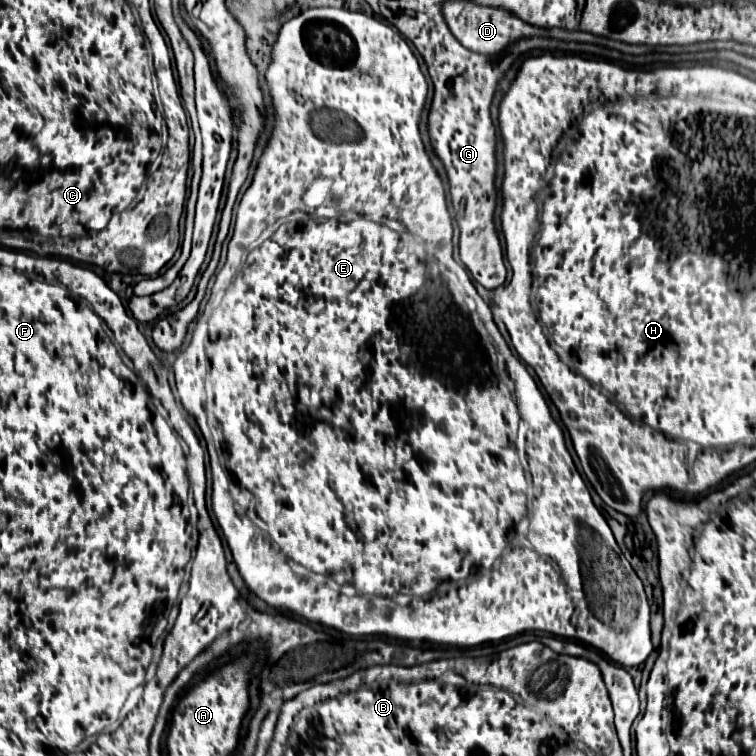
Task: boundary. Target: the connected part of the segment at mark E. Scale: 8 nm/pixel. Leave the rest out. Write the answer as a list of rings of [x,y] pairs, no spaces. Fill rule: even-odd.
[[[333,7],[310,8],[310,10],[304,10],[300,16],[288,20],[288,22],[280,28],[276,46],[272,48],[272,62],[270,62],[270,66],[268,66],[268,70],[266,70],[266,82],[268,82],[270,96],[272,96],[274,110],[276,110],[276,126],[274,126],[272,138],[270,138],[270,142],[268,142],[268,146],[266,146],[266,150],[264,150],[264,154],[262,154],[262,158],[260,158],[260,162],[258,162],[254,180],[252,180],[250,188],[244,192],[244,196],[242,196],[238,208],[244,210],[244,212],[246,212],[246,208],[248,208],[250,212],[248,212],[246,216],[256,218],[256,224],[260,224],[260,232],[262,232],[264,224],[270,226],[270,224],[278,222],[280,218],[288,218],[288,214],[304,212],[302,196],[308,192],[308,188],[312,186],[314,180],[324,180],[324,178],[328,178],[328,180],[332,180],[330,196],[332,196],[332,200],[334,200],[334,204],[336,204],[336,208],[338,208],[340,214],[338,214],[338,220],[314,220],[314,218],[310,218],[308,222],[286,222],[286,224],[282,224],[282,226],[280,226],[268,240],[264,240],[258,248],[254,248],[254,250],[248,254],[248,258],[246,258],[242,270],[238,272],[238,276],[234,278],[234,282],[226,288],[226,294],[224,294],[220,306],[212,312],[212,316],[210,316],[210,320],[208,320],[208,346],[206,346],[206,336],[200,334],[200,332],[196,330],[192,344],[190,344],[188,348],[180,350],[180,352],[178,352],[178,358],[176,358],[176,362],[174,362],[174,374],[176,374],[178,396],[184,398],[184,402],[188,404],[188,412],[196,418],[200,430],[208,436],[208,442],[210,442],[210,448],[208,448],[208,450],[210,450],[210,464],[212,464],[212,476],[214,476],[212,510],[226,510],[226,512],[228,512],[228,514],[226,514],[228,520],[220,520],[218,524],[220,524],[220,528],[222,528],[222,532],[224,532],[224,538],[226,538],[226,542],[228,542],[228,546],[230,546],[230,552],[232,552],[232,556],[234,556],[234,562],[236,562],[236,566],[238,566],[238,570],[240,570],[244,582],[248,584],[248,588],[250,588],[252,592],[256,592],[264,602],[268,602],[268,604],[270,604],[272,608],[276,608],[276,610],[284,610],[284,612],[290,612],[290,614],[298,614],[298,616],[302,616],[302,618],[308,620],[308,622],[318,622],[318,624],[322,624],[322,626],[330,626],[330,628],[336,628],[336,630],[342,630],[342,632],[346,632],[346,634],[354,634],[354,636],[364,636],[364,634],[384,634],[384,636],[392,636],[392,638],[400,638],[400,640],[408,640],[408,642],[420,642],[420,640],[426,640],[426,642],[432,642],[432,644],[446,644],[446,646],[469,648],[487,642],[501,641],[508,637],[516,636],[516,634],[521,634],[522,632],[540,631],[554,634],[554,636],[562,636],[562,638],[568,640],[575,639],[575,641],[579,641],[582,644],[587,644],[587,646],[595,648],[599,652],[603,652],[605,655],[610,656],[616,664],[620,664],[620,666],[624,666],[624,668],[640,666],[640,664],[648,658],[648,654],[652,652],[652,642],[650,642],[650,604],[648,604],[648,596],[646,596],[646,592],[644,592],[642,580],[636,576],[636,572],[632,570],[630,562],[628,562],[628,560],[624,558],[624,554],[620,552],[620,548],[618,548],[618,544],[616,544],[616,540],[614,540],[614,536],[612,536],[610,526],[606,524],[604,516],[598,512],[598,508],[594,506],[594,502],[592,502],[592,498],[590,498],[590,492],[588,492],[588,488],[586,488],[582,476],[578,474],[578,470],[576,470],[576,466],[574,466],[574,462],[572,462],[570,452],[566,450],[562,428],[560,428],[560,426],[554,422],[554,418],[550,416],[548,404],[546,404],[544,396],[540,394],[536,382],[534,382],[534,380],[530,378],[530,374],[526,372],[524,364],[520,364],[520,360],[518,360],[516,356],[512,356],[512,352],[510,352],[508,344],[504,342],[502,334],[496,330],[490,308],[488,308],[486,302],[478,296],[478,292],[474,290],[474,286],[468,288],[468,296],[476,300],[476,304],[478,304],[478,314],[484,316],[484,324],[486,324],[486,328],[490,330],[490,336],[494,338],[494,342],[496,342],[500,354],[506,358],[506,370],[508,370],[510,380],[514,382],[514,398],[512,398],[510,388],[498,378],[498,372],[492,370],[490,360],[488,360],[488,354],[486,354],[486,348],[482,346],[482,340],[480,340],[480,336],[478,336],[478,330],[474,328],[472,318],[466,316],[466,314],[456,306],[456,302],[452,300],[452,294],[450,294],[446,282],[444,282],[442,276],[440,276],[438,262],[442,262],[450,272],[456,272],[456,278],[462,276],[462,268],[460,268],[454,260],[446,260],[446,258],[440,256],[440,252],[452,252],[452,218],[450,218],[450,212],[448,212],[448,206],[446,206],[446,194],[444,194],[442,180],[440,180],[438,172],[434,170],[434,166],[432,166],[432,162],[430,162],[426,150],[424,150],[420,132],[418,132],[418,122],[420,122],[420,114],[422,114],[422,108],[424,108],[424,102],[426,102],[428,84],[426,84],[426,78],[424,78],[424,74],[422,74],[420,66],[418,66],[418,60],[416,60],[416,56],[412,54],[408,42],[400,36],[400,32],[398,32],[396,28],[388,25],[376,16],[368,16],[362,14],[362,12],[350,12],[350,10],[340,10],[340,8]],[[380,220],[398,220],[398,222],[402,222],[402,224],[406,226],[406,230],[404,230],[404,232],[394,232],[392,228],[388,228],[388,226],[386,226],[384,222],[380,222]],[[422,242],[426,242],[428,246],[432,246],[436,264],[434,264],[434,258],[428,258],[428,256],[426,256],[426,250],[424,250],[424,244],[422,244]],[[518,412],[520,412],[520,416],[530,424],[528,438],[526,438],[526,454],[528,454],[528,466],[530,466],[530,474],[532,474],[532,490],[534,490],[532,518],[530,518],[530,528],[528,528],[528,540],[530,540],[530,544],[532,544],[532,550],[528,550],[528,548],[514,548],[514,550],[510,550],[510,552],[506,552],[506,554],[502,556],[504,548],[508,546],[508,540],[506,540],[508,528],[512,528],[514,524],[518,524],[518,522],[526,516],[526,494],[524,494],[524,492],[526,492],[526,476],[524,476],[524,470],[522,470],[522,464],[520,464],[516,446],[514,446],[514,440],[516,440],[516,428],[518,428],[518,422],[520,422]],[[212,436],[214,436],[214,442],[220,442],[222,458],[220,458],[218,450],[214,448]],[[288,558],[294,560],[294,562],[298,562],[298,564],[302,564],[304,568],[308,568],[308,570],[312,570],[312,572],[318,572],[318,574],[328,574],[328,572],[330,572],[330,576],[332,576],[334,582],[338,582],[338,584],[344,584],[344,580],[348,580],[348,582],[354,584],[356,590],[358,590],[360,594],[364,594],[364,596],[390,596],[390,594],[402,592],[402,594],[410,594],[410,596],[426,598],[426,596],[430,596],[432,592],[436,592],[436,594],[434,594],[434,598],[430,598],[430,600],[416,602],[416,608],[410,608],[410,606],[406,606],[406,608],[394,606],[394,610],[376,610],[376,608],[370,608],[368,612],[354,612],[352,608],[344,610],[344,604],[336,602],[336,596],[332,594],[332,588],[330,588],[328,584],[322,584],[322,586],[326,588],[326,590],[322,590],[322,586],[318,586],[318,584],[310,584],[310,582],[306,582],[306,580],[302,582],[298,574],[290,574]]]

